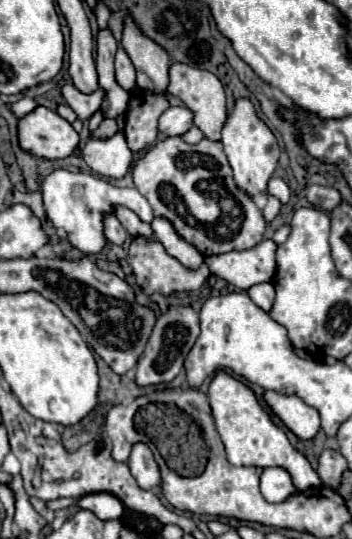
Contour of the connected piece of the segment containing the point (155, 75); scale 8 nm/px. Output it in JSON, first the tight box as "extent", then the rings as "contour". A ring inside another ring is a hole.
{"extent":[122,17,170,93],"contour":[[[130,17],[124,19],[122,47],[136,67],[138,87],[152,93],[166,93],[170,83],[170,59],[160,45],[138,33],[138,27],[130,21]]]}

